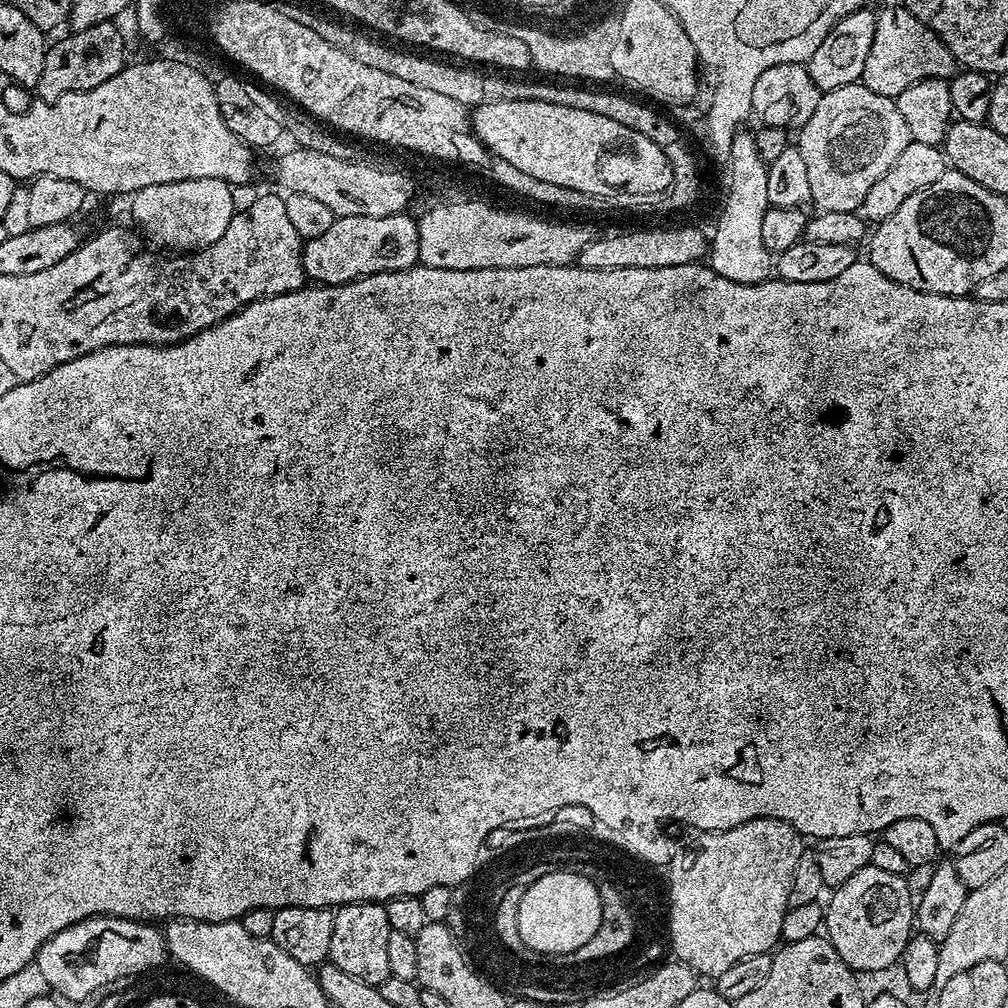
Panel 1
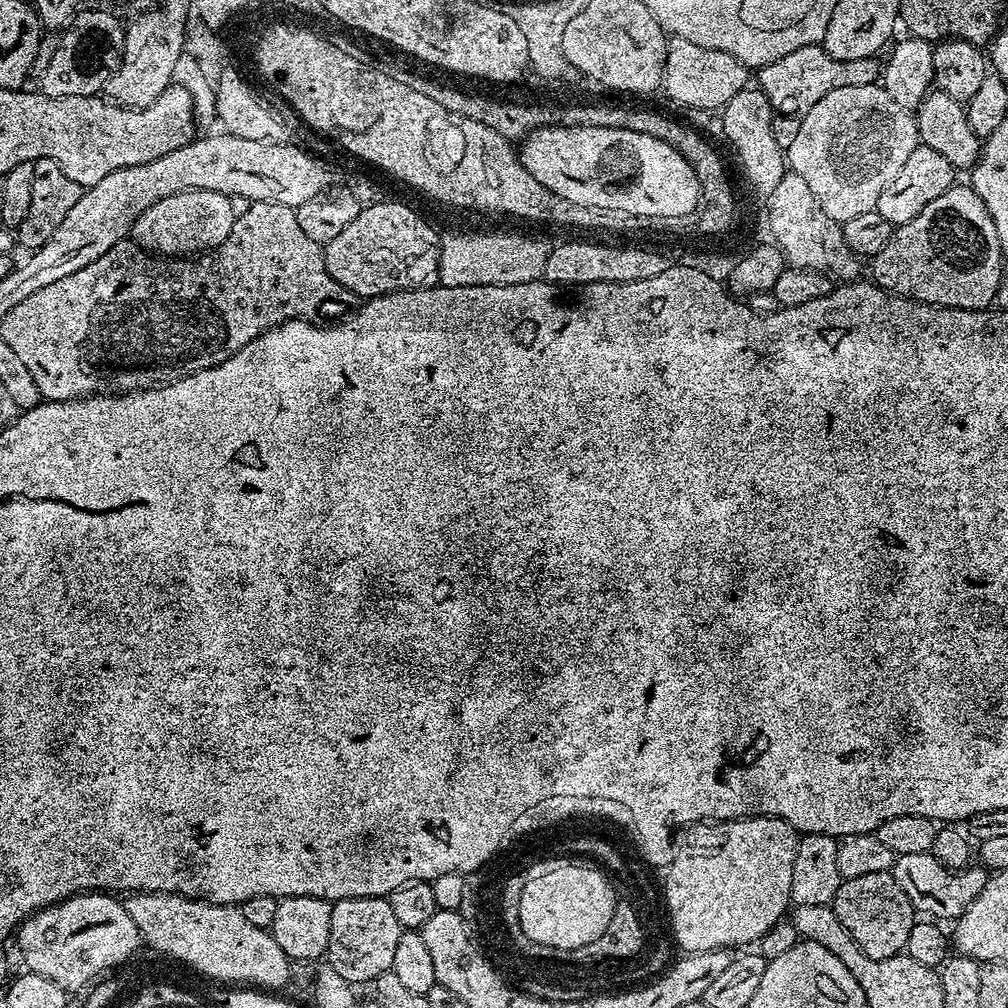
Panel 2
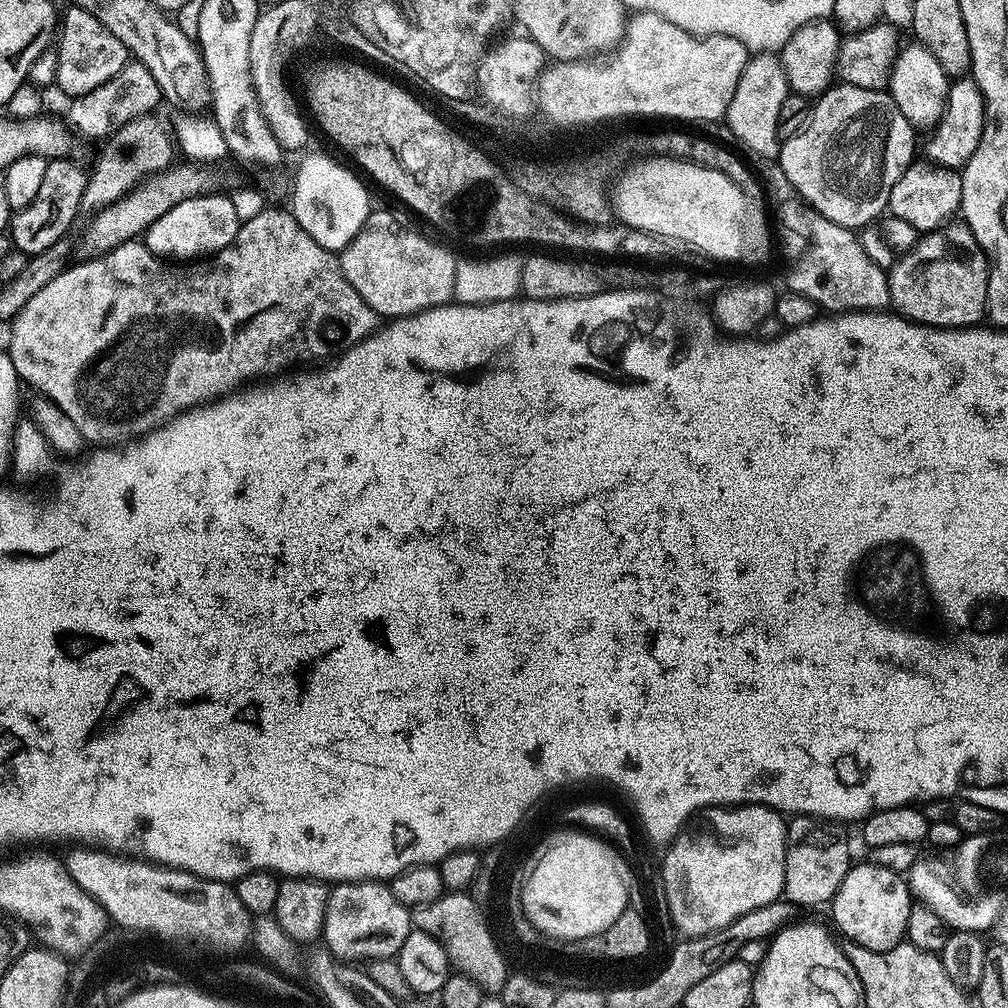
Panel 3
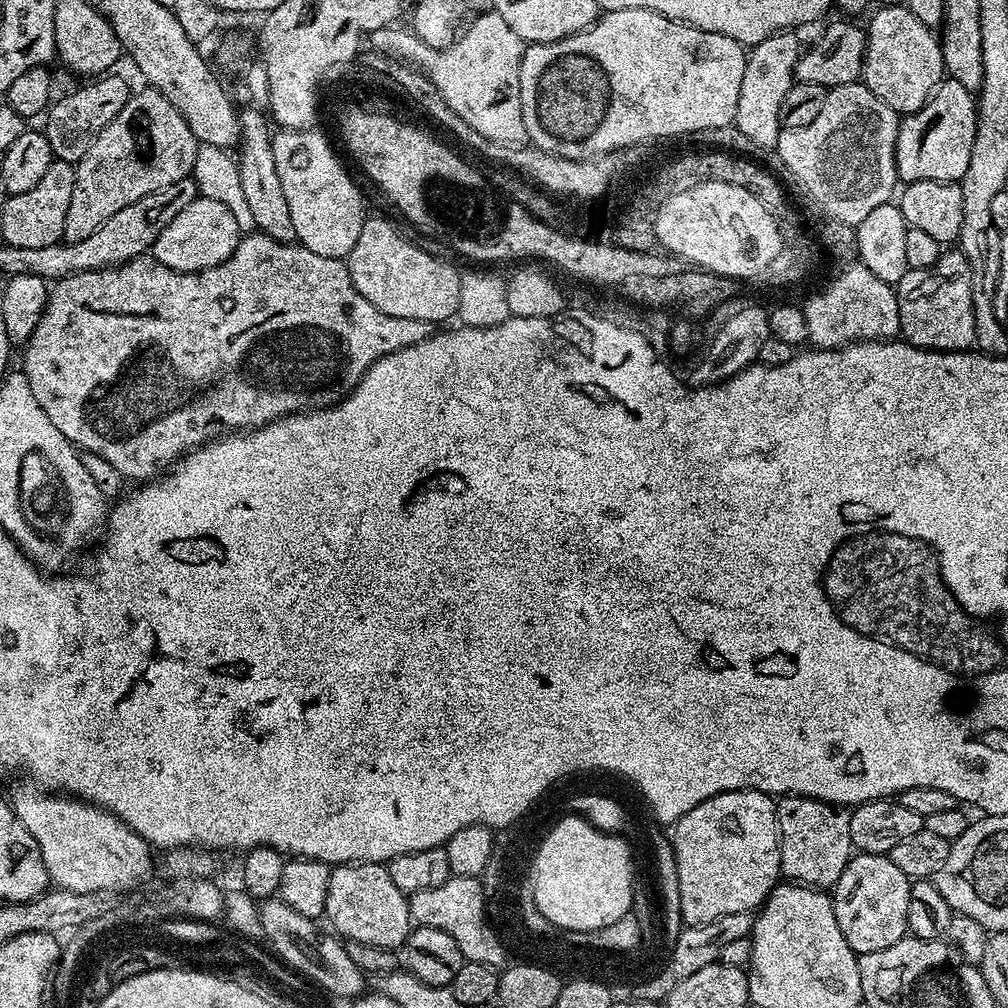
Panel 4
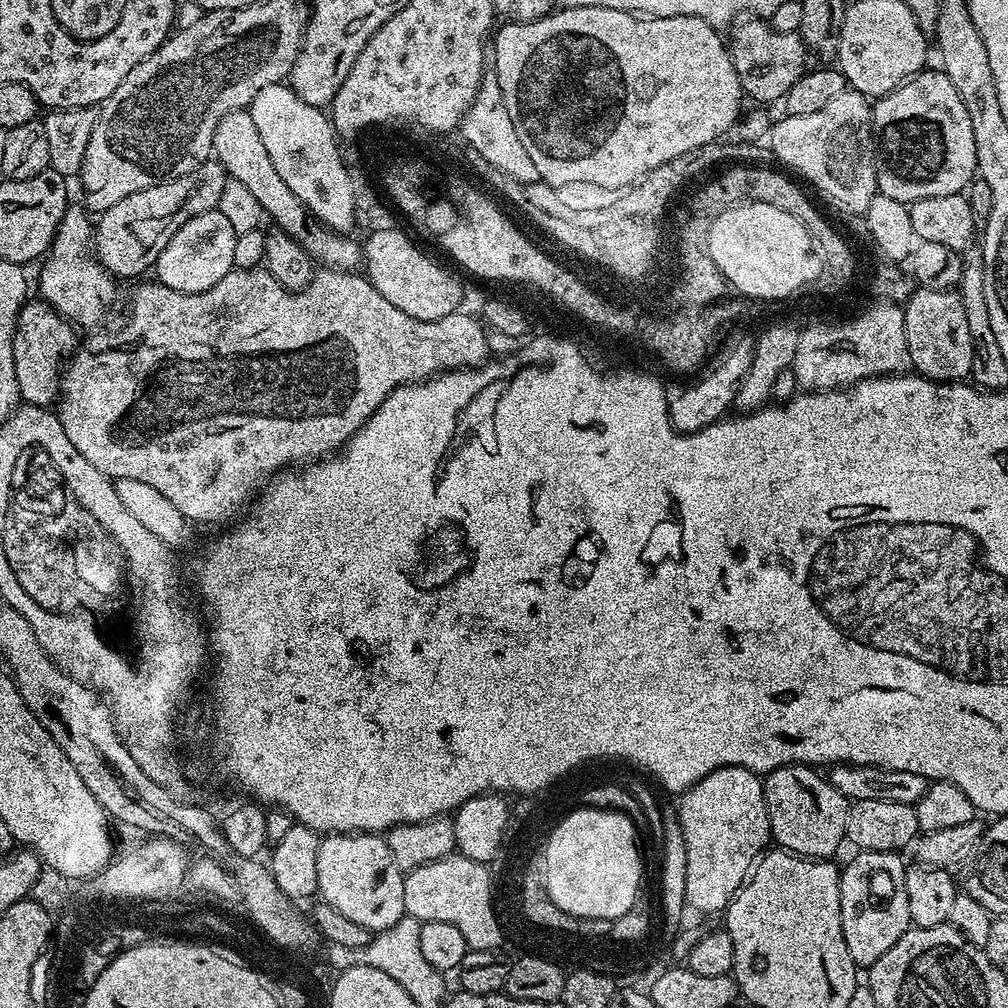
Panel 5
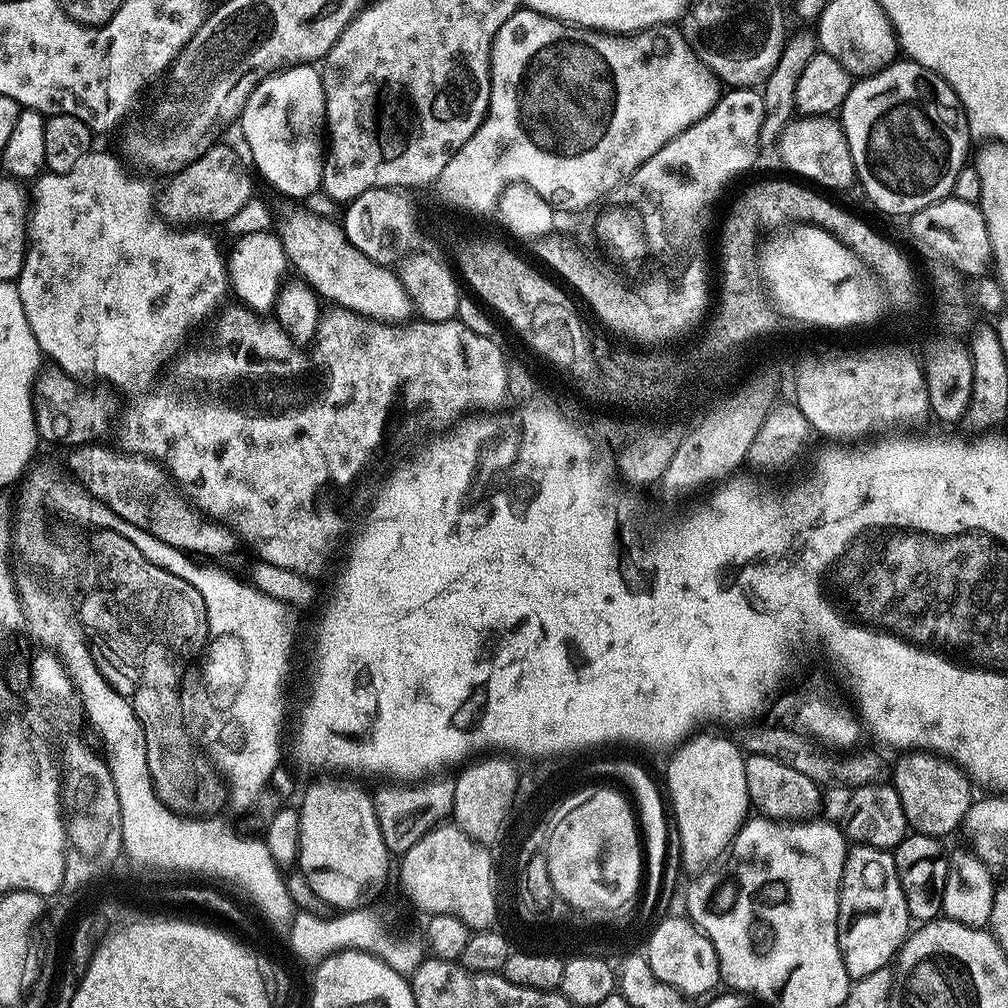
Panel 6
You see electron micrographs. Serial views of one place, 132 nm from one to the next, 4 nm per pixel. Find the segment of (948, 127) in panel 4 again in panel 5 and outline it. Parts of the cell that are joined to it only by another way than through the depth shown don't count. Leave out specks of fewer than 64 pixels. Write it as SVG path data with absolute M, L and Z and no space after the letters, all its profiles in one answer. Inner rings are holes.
M925 70L917 72L910 80L905 80L900 87L890 94L879 97L872 104L872 134L876 141L876 187L878 192L905 205L918 202L922 198L942 198L946 194L961 194L971 185L976 171L976 151L974 150L974 129L970 127L970 114L966 114L966 106L962 98L958 98L958 90L954 90L954 82L942 70Z

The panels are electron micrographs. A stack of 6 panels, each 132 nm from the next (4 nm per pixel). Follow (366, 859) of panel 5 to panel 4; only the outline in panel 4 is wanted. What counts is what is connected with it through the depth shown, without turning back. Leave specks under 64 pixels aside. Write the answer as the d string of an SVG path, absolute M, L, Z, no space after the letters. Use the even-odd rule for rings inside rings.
M341 864L332 868L330 888L326 890L324 916L329 920L331 931L345 941L366 942L366 946L382 946L399 949L408 938L413 927L412 916L408 913L408 897L394 886L384 864Z

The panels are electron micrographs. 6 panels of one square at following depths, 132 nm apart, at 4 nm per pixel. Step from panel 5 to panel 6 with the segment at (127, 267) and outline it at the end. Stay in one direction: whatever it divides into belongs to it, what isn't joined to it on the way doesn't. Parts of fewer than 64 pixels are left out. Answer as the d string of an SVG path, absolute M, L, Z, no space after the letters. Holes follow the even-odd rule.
M217 142L190 166L167 177L165 186L154 200L159 219L172 226L208 226L227 222L254 196L248 172L240 156L228 144Z

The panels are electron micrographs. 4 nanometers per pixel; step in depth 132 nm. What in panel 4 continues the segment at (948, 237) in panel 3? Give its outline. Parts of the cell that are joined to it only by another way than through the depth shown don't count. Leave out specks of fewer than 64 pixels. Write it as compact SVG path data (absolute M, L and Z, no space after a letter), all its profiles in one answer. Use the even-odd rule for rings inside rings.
M952 250L941 251L938 262L934 262L934 266L930 266L929 268L909 267L905 276L894 285L896 297L898 298L900 332L907 343L918 346L919 348L929 348L932 352L967 352L976 342L976 331L974 330L974 302L972 301L972 271L970 270L970 262L965 258L963 252L959 250L953 250L953 252L948 251Z

